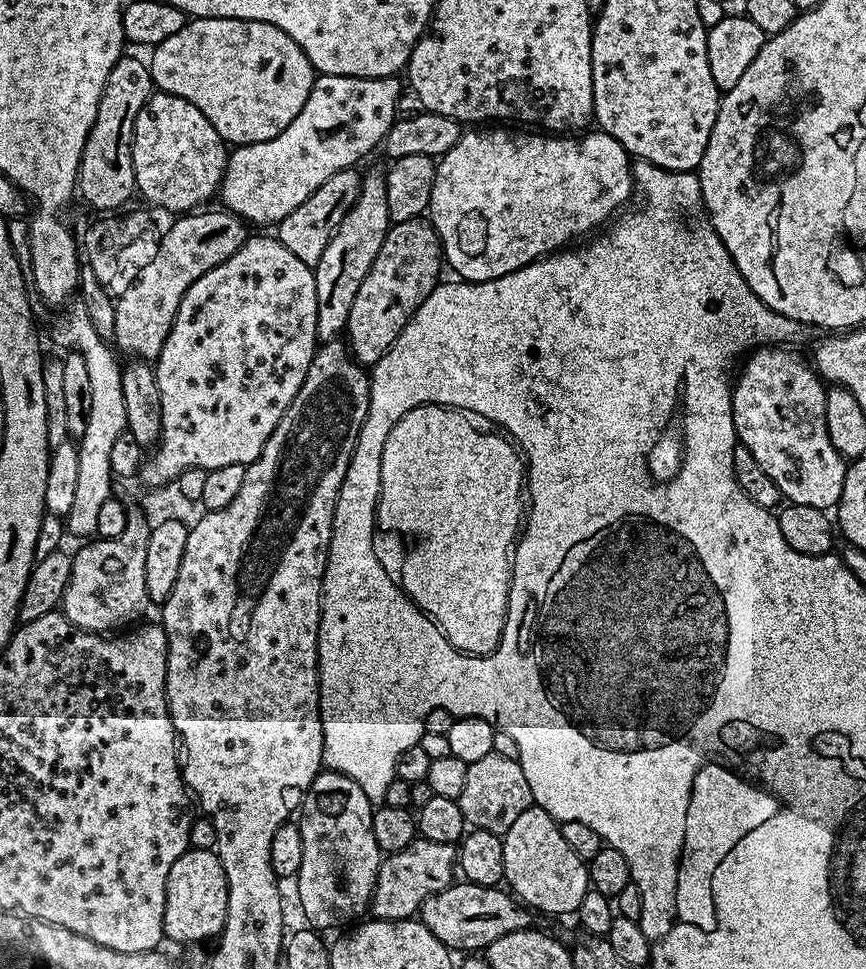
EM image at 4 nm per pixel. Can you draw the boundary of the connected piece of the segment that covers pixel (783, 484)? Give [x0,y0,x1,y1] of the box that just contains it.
[732,346,846,510]

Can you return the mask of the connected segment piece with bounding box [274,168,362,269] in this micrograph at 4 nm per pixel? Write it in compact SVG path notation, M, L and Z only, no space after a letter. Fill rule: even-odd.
M343 168L338 170L338 174L330 174L330 178L326 178L326 182L322 182L322 186L318 186L318 190L314 190L314 194L310 194L310 198L306 198L306 202L298 206L298 210L290 210L290 214L286 214L286 218L282 218L275 229L276 239L299 260L306 262L306 266L315 269L326 246L330 246L330 238L338 230L342 218L346 218L350 206L354 206L354 202L360 197L362 176L358 173L356 168Z

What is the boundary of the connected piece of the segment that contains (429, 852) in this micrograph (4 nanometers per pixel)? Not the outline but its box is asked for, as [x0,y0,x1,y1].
[370,838,458,920]

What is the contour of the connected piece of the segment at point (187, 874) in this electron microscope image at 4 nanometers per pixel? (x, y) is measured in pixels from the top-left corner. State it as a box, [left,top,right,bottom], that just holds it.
[164,848,228,944]

